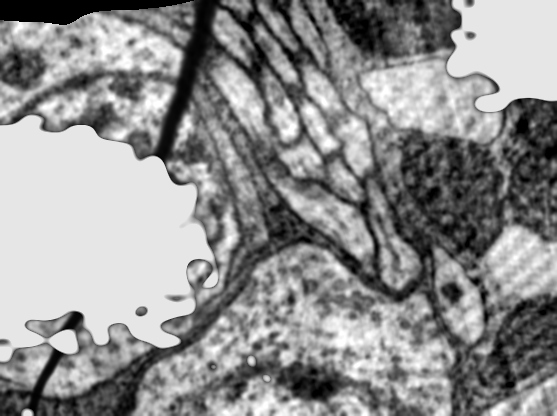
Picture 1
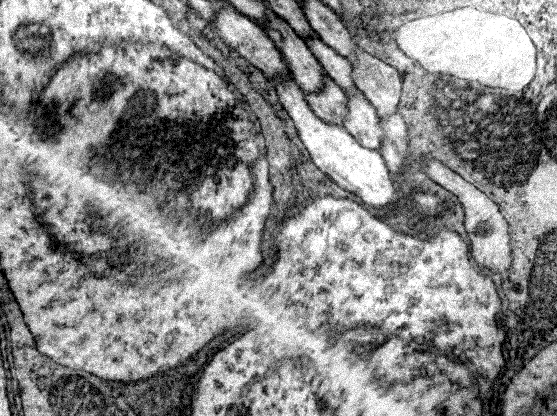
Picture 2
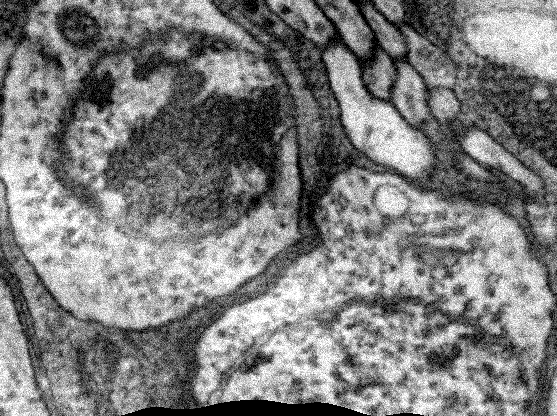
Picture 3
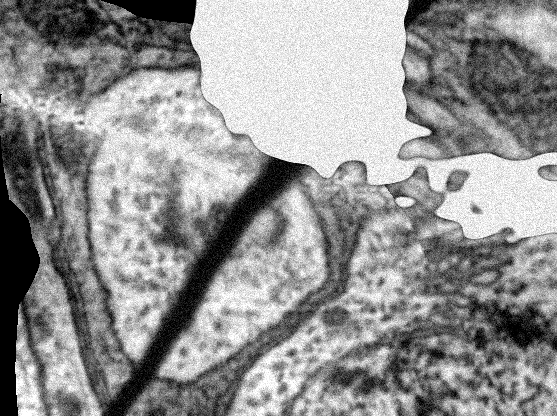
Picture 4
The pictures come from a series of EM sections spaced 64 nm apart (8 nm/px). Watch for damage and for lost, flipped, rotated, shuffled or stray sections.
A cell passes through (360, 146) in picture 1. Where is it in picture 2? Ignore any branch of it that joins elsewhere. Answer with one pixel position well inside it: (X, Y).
(377, 82)

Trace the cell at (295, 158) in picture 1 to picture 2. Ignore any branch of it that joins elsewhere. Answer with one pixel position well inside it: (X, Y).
(329, 104)

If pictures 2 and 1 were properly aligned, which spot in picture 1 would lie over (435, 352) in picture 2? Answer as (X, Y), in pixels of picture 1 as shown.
(391, 400)

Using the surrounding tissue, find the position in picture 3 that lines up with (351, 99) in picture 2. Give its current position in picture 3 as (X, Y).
(409, 83)

